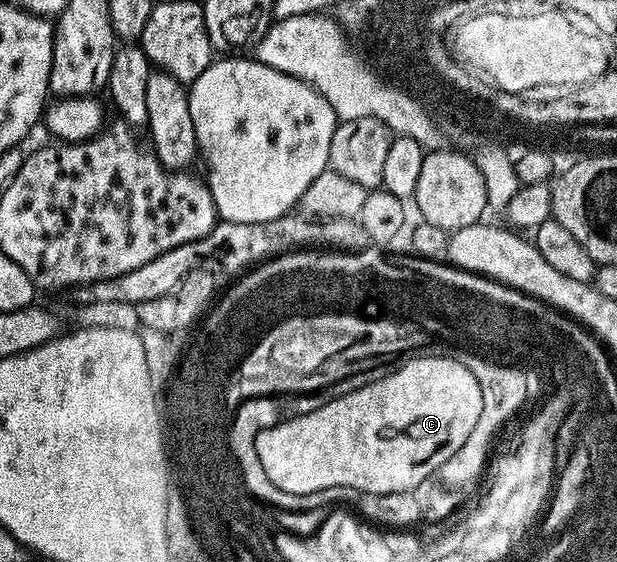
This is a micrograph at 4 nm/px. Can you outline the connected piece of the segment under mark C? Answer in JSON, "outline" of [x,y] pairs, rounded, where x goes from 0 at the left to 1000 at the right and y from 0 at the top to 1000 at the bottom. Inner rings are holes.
{"outline":[[[739,633],[728,635],[669,635],[665,642],[656,642],[645,653],[639,664],[626,662],[613,678],[601,681],[595,689],[582,689],[582,696],[569,696],[569,703],[556,703],[556,710],[543,710],[536,717],[530,717],[524,724],[517,724],[517,731],[504,731],[498,738],[485,738],[483,742],[465,742],[455,746],[447,756],[433,765],[426,765],[413,781],[413,802],[420,810],[420,824],[426,824],[426,838],[433,838],[433,852],[439,852],[439,859],[446,859],[446,867],[459,867],[459,874],[475,874],[478,881],[491,881],[494,875],[524,874],[530,867],[575,867],[582,874],[595,874],[596,877],[639,877],[640,874],[660,874],[666,867],[673,867],[679,859],[697,854],[713,836],[718,824],[724,824],[724,817],[731,817],[731,810],[737,810],[737,802],[744,802],[744,795],[750,795],[750,788],[757,788],[757,774],[763,774],[763,767],[770,767],[770,753],[776,753],[776,738],[783,731],[783,703],[776,696],[776,681],[770,674],[770,667],[763,667],[763,660],[757,660],[757,653],[750,653],[750,646],[744,646]]]}

